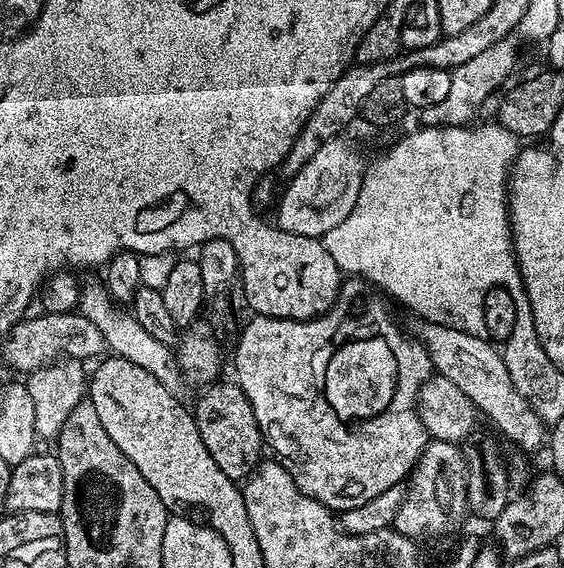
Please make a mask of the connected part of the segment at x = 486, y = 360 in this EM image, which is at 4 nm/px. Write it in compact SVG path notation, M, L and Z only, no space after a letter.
M426 322L416 323L416 341L423 344L427 356L431 360L434 371L440 377L451 380L473 401L482 415L485 414L523 450L537 450L546 445L547 423L544 418L537 414L535 408L529 406L529 399L519 392L519 388L511 380L511 372L507 372L505 355L500 349L497 350L488 337L469 336L454 328L444 327L443 324Z

